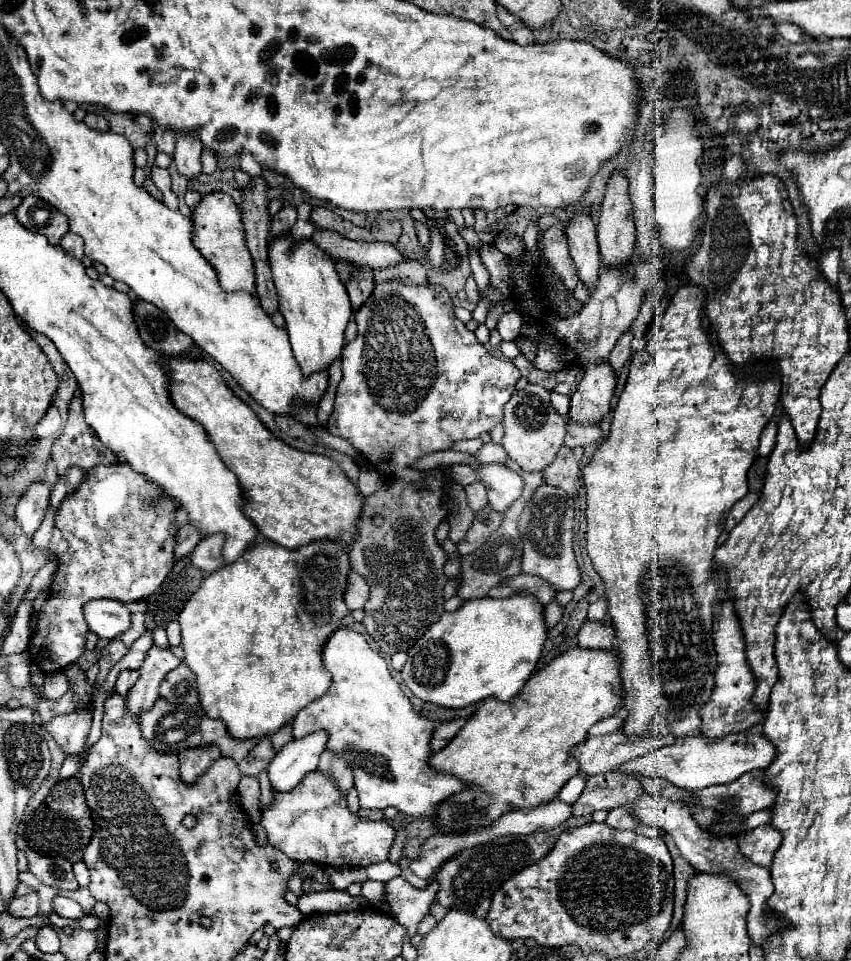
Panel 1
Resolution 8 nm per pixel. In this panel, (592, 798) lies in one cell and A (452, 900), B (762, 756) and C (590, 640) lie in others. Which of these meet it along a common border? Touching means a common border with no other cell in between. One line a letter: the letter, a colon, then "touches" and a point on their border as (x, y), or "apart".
A: touches (582, 815)
B: touches (625, 774)
C: apart

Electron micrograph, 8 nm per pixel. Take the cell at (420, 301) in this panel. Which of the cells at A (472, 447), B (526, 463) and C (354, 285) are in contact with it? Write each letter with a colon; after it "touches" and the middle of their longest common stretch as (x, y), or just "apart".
A: touches (463, 439)
B: touches (505, 404)
C: touches (367, 298)

